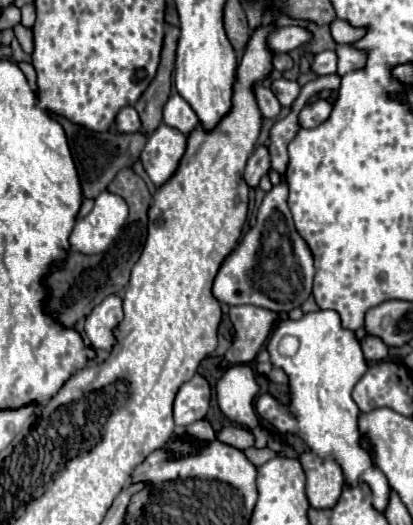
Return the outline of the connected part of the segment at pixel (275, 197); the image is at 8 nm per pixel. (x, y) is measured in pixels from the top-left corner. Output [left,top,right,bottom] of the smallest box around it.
[212,182,314,312]

